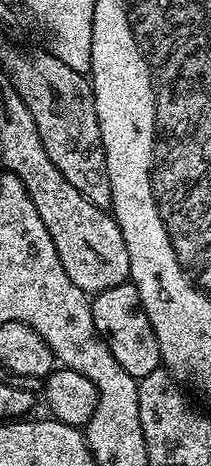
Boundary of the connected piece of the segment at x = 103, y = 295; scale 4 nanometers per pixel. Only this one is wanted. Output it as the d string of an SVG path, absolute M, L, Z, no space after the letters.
M128 282L121 286L109 286L109 290L94 293L91 313L95 335L103 339L113 358L121 362L121 370L138 378L153 374L153 370L160 368L163 355L159 349L157 334L153 332L153 322L149 322L149 314L145 314L145 306L141 302L141 294L137 294L135 284Z

